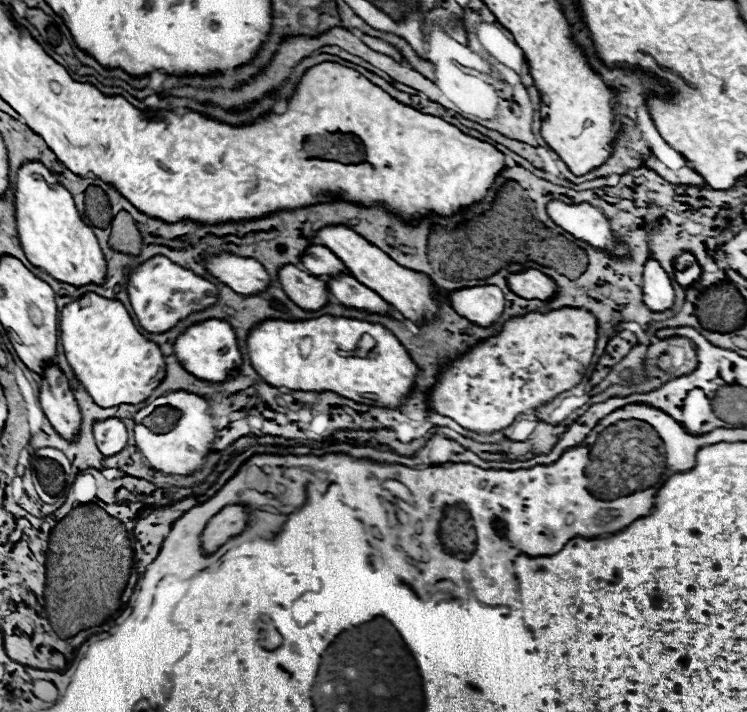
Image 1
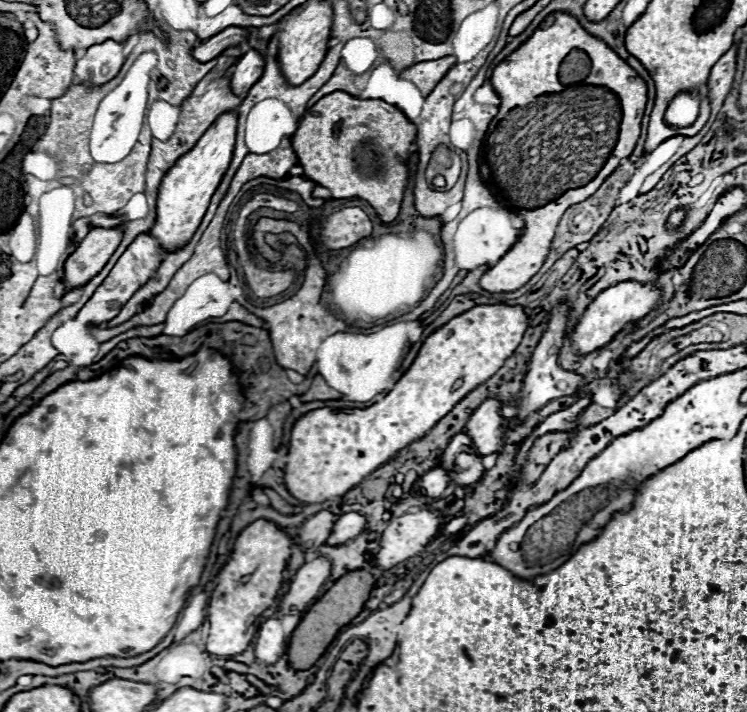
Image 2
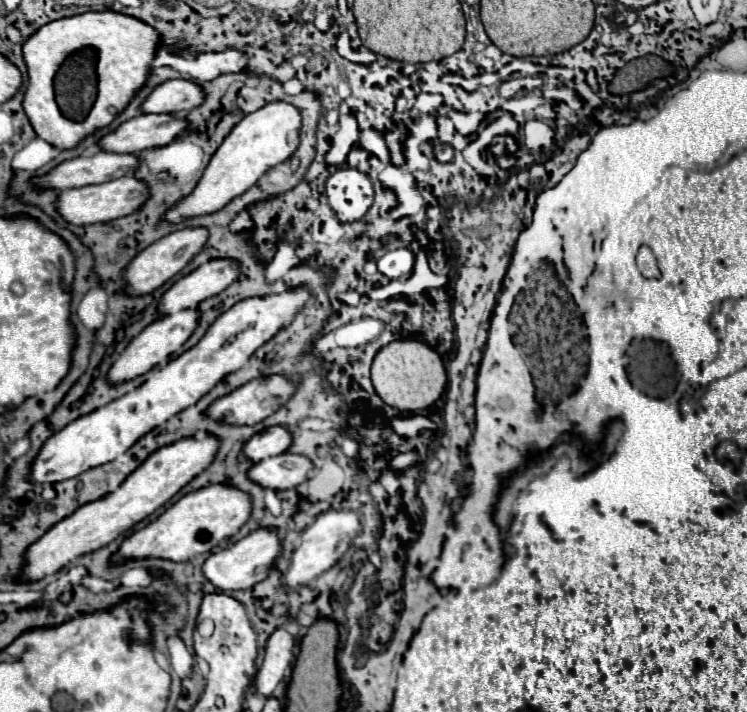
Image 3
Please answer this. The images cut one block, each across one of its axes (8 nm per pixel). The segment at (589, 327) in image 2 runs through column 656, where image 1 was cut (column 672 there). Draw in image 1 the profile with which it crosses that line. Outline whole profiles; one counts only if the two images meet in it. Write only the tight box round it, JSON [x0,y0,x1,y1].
[644,258,674,312]

